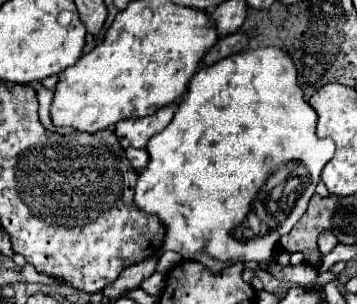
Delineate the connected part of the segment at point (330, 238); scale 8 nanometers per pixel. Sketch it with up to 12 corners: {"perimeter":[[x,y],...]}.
{"perimeter":[[323,231],[318,238],[321,261],[314,266],[318,270],[327,253],[335,249],[339,241],[333,233]]}

